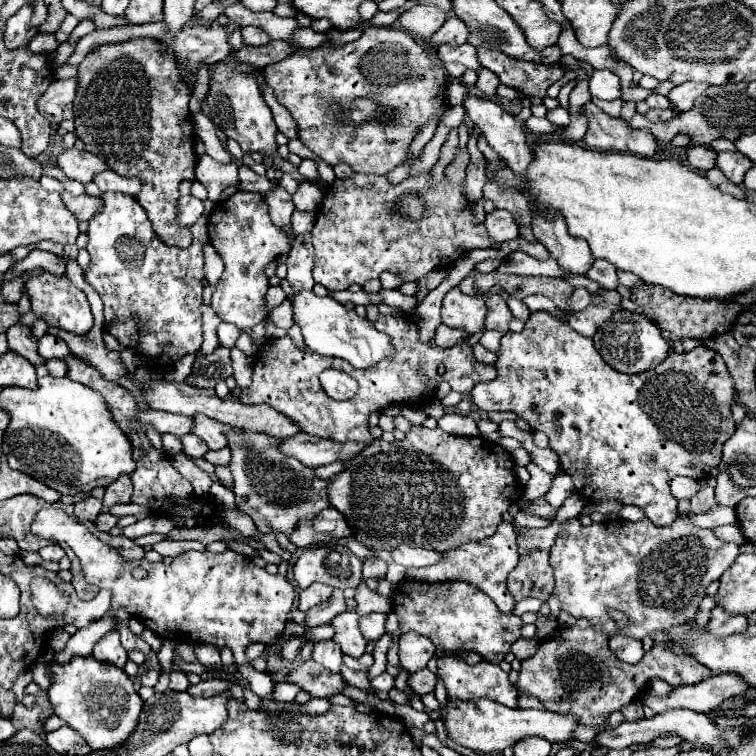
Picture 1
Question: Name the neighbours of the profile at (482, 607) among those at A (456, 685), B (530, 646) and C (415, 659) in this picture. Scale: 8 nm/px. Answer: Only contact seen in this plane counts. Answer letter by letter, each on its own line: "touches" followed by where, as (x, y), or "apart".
A: touches (492, 661)
B: touches (513, 643)
C: touches (418, 634)

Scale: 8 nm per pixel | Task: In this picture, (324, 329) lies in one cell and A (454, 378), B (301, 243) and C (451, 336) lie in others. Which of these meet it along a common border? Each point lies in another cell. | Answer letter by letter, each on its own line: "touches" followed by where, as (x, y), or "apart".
A: touches (351, 364)
B: touches (303, 290)
C: apart

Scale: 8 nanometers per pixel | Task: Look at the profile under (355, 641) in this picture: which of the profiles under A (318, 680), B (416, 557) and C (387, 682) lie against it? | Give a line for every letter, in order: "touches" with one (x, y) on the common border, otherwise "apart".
A: apart
B: apart
C: apart

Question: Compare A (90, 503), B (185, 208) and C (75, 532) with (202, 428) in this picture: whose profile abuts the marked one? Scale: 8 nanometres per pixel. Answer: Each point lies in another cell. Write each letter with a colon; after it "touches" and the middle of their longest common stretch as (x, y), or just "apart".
A: apart
B: apart
C: apart

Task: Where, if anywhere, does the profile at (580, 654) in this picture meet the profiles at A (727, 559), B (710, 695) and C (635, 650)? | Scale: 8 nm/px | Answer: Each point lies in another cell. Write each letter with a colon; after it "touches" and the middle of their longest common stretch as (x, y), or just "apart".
A: touches (594, 625)
B: touches (693, 683)
C: touches (619, 658)

